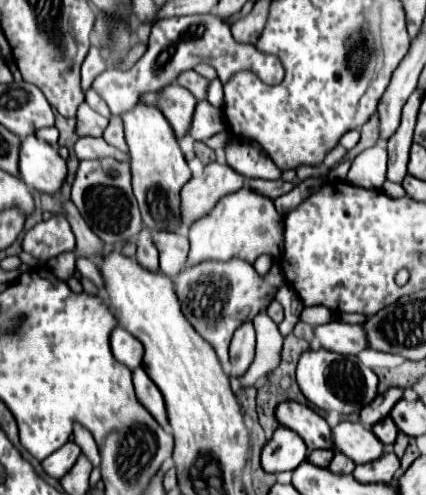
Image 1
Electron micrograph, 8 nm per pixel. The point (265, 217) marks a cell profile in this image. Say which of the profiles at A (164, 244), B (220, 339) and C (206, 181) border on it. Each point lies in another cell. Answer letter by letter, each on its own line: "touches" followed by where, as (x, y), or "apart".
A: touches (189, 248)
B: touches (222, 260)
C: touches (215, 205)

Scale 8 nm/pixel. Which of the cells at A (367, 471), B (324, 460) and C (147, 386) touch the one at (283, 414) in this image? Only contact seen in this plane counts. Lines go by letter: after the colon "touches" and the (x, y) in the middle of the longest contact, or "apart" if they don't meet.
A: apart
B: touches (320, 448)
C: apart

